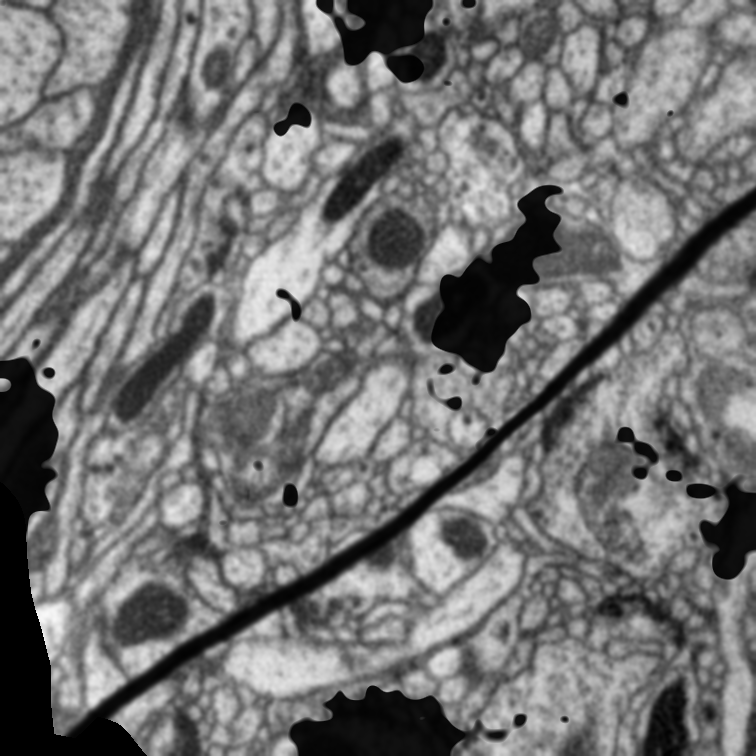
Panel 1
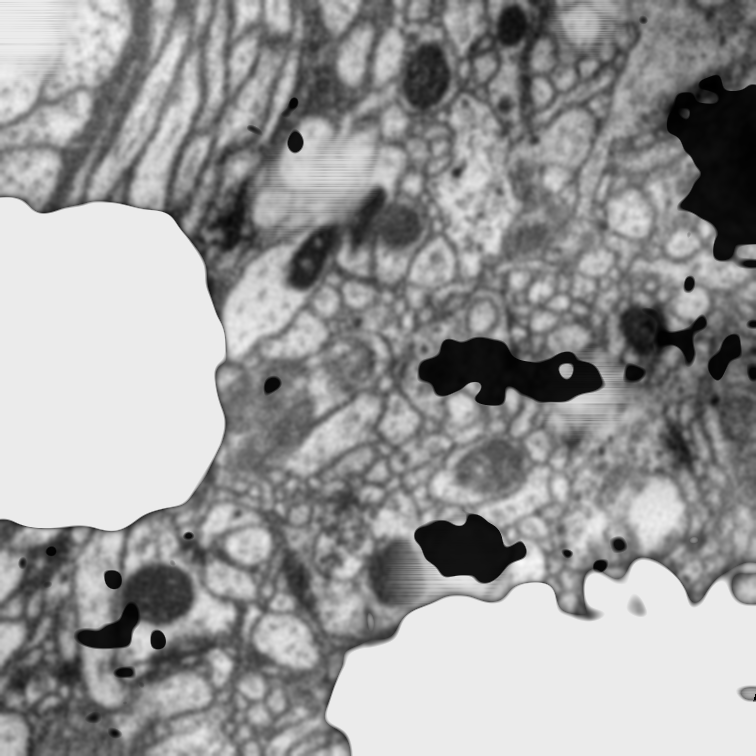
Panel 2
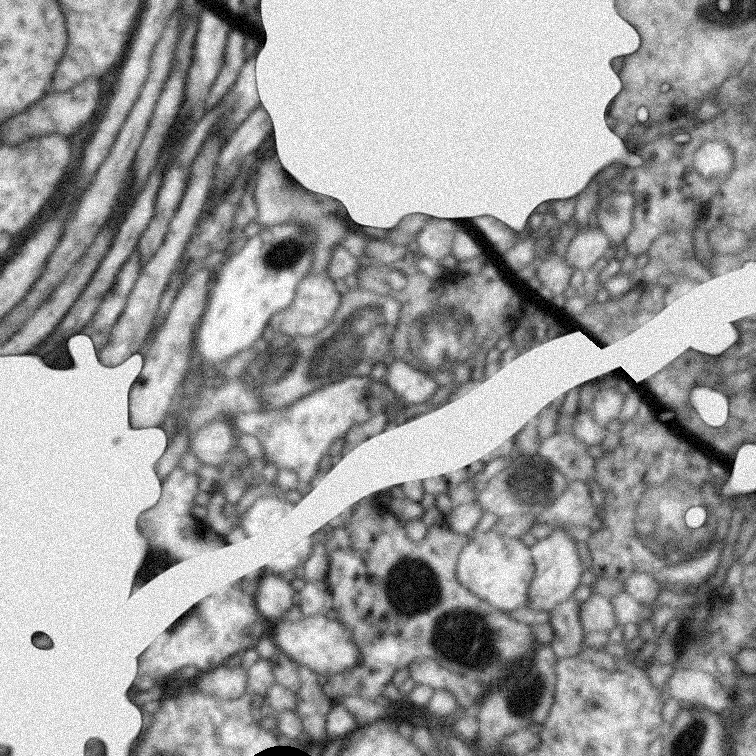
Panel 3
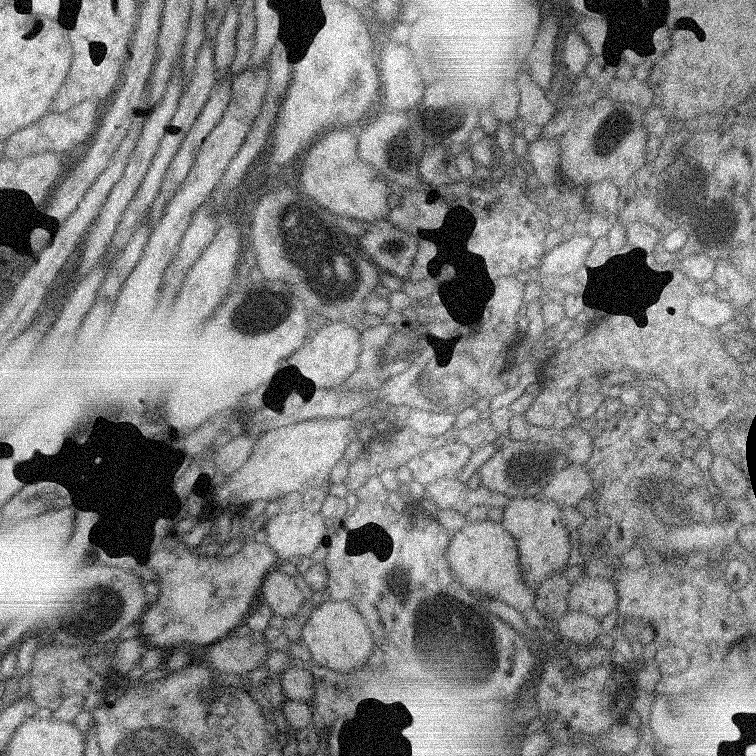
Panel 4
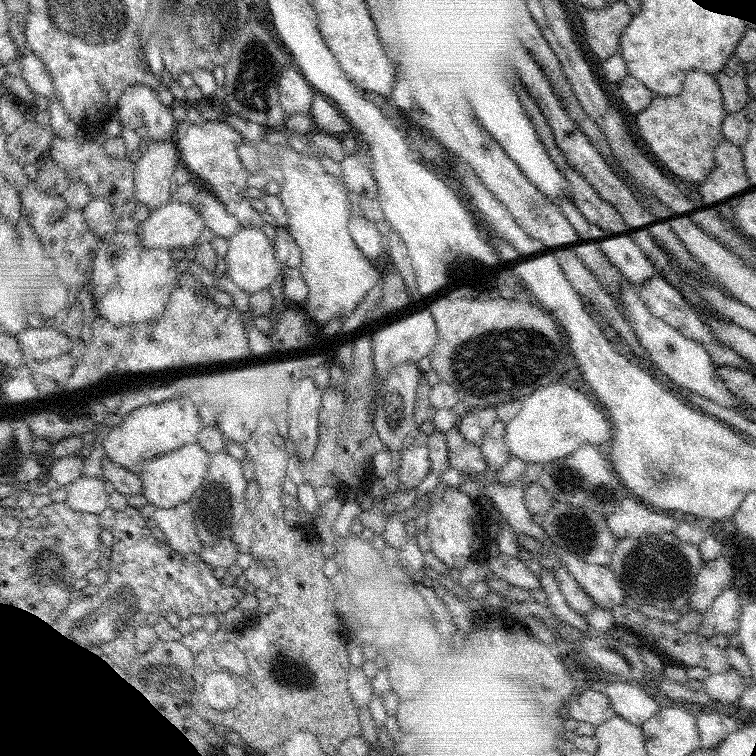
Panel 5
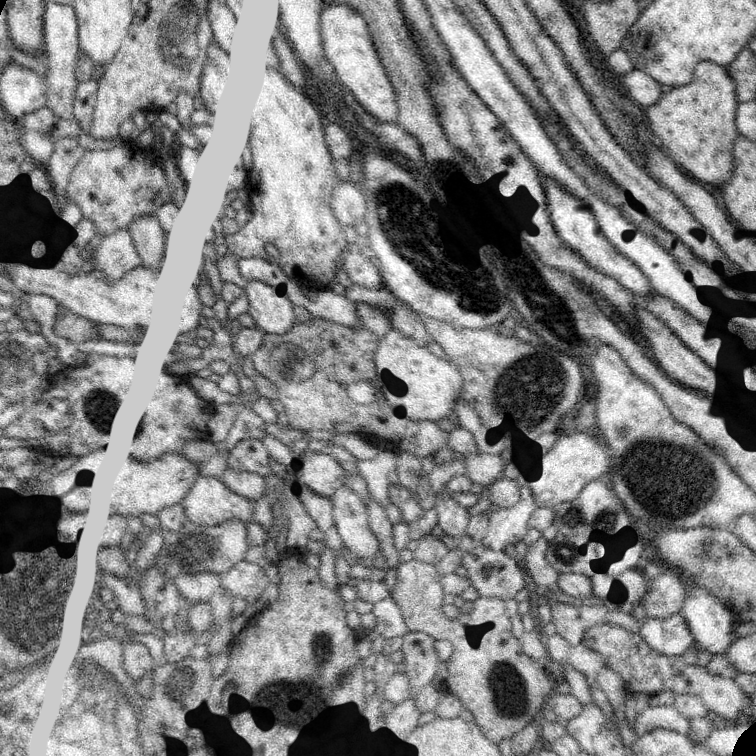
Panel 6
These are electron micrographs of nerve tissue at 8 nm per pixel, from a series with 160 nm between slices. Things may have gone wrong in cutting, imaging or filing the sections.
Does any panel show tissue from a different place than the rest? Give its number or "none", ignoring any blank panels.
none

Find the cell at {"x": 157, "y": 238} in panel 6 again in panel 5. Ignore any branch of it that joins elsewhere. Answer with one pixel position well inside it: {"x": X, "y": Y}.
{"x": 152, "y": 173}

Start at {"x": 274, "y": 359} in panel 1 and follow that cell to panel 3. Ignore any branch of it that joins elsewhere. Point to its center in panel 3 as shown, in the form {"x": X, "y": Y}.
{"x": 316, "y": 302}

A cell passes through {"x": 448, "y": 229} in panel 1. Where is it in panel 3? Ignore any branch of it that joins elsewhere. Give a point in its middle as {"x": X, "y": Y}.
{"x": 436, "y": 237}

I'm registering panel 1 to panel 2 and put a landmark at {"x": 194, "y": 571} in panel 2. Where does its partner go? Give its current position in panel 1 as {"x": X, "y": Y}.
{"x": 209, "y": 590}

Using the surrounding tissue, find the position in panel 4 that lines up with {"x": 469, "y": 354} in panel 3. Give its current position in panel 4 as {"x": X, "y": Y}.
{"x": 467, "y": 391}

